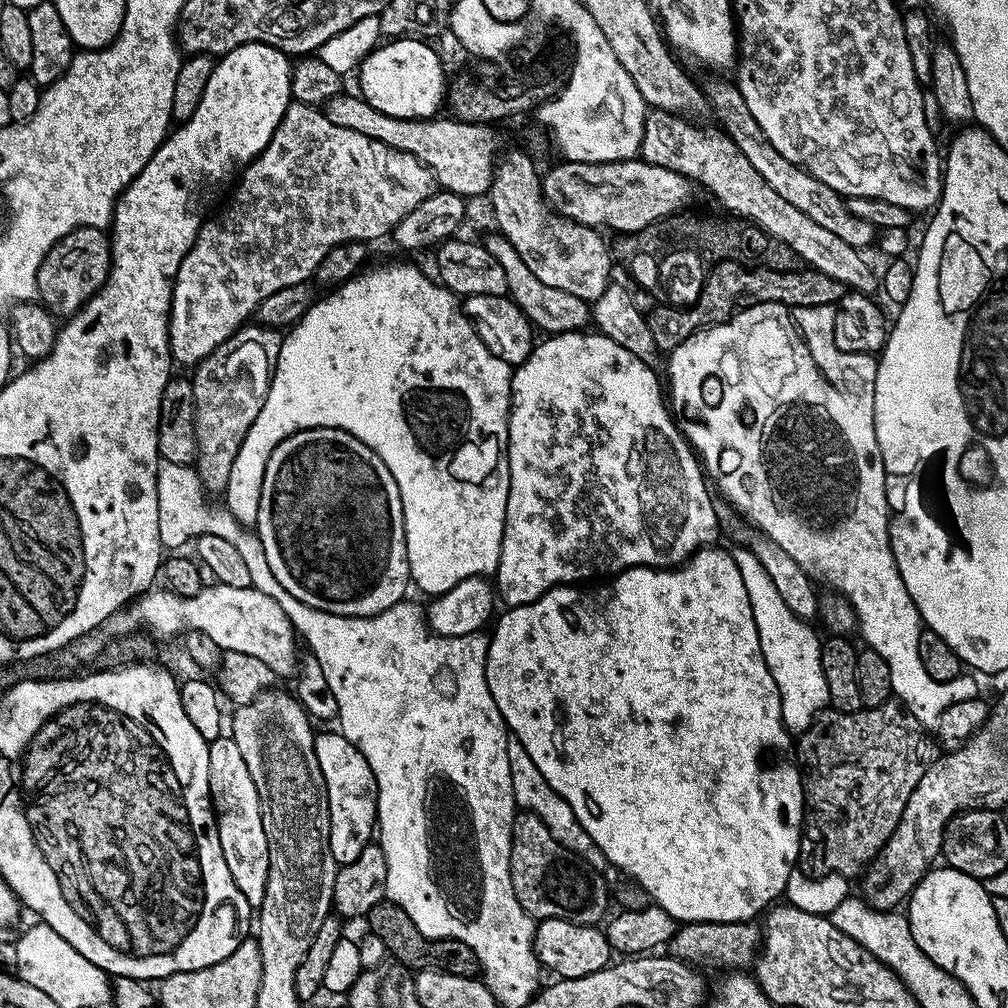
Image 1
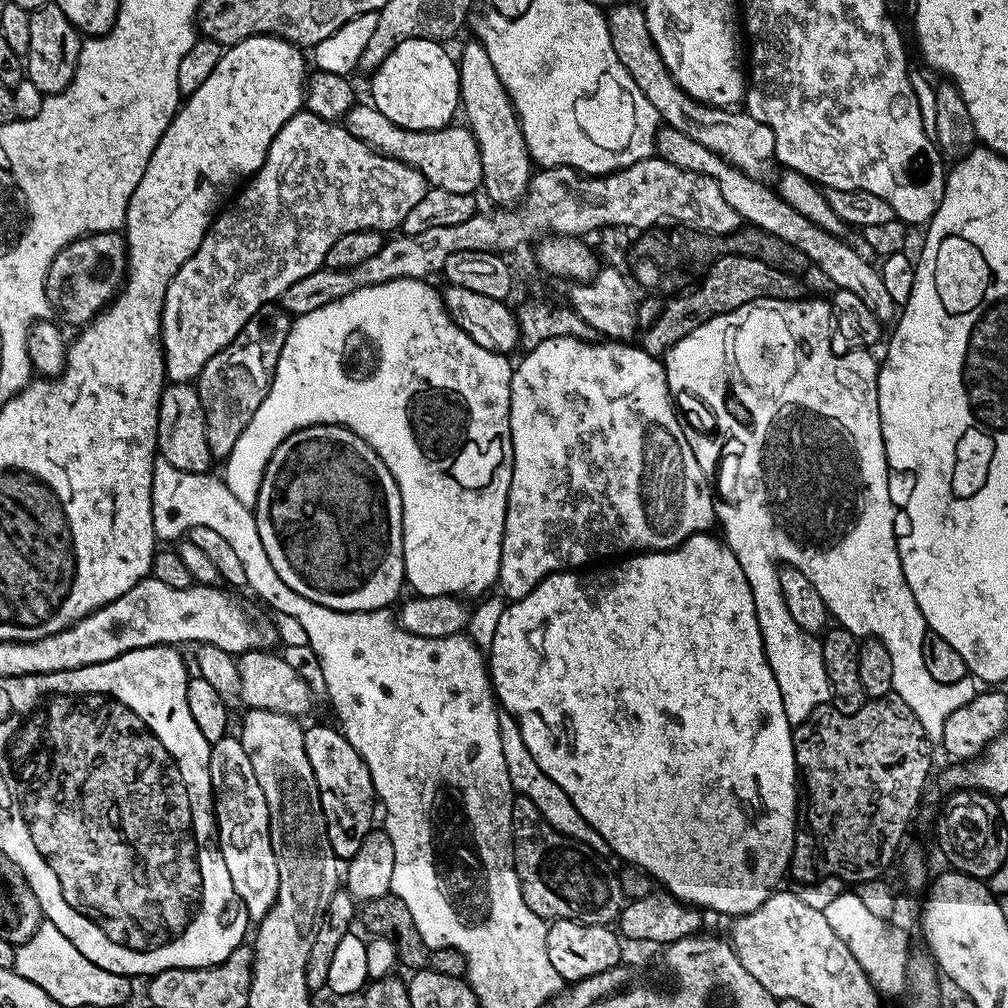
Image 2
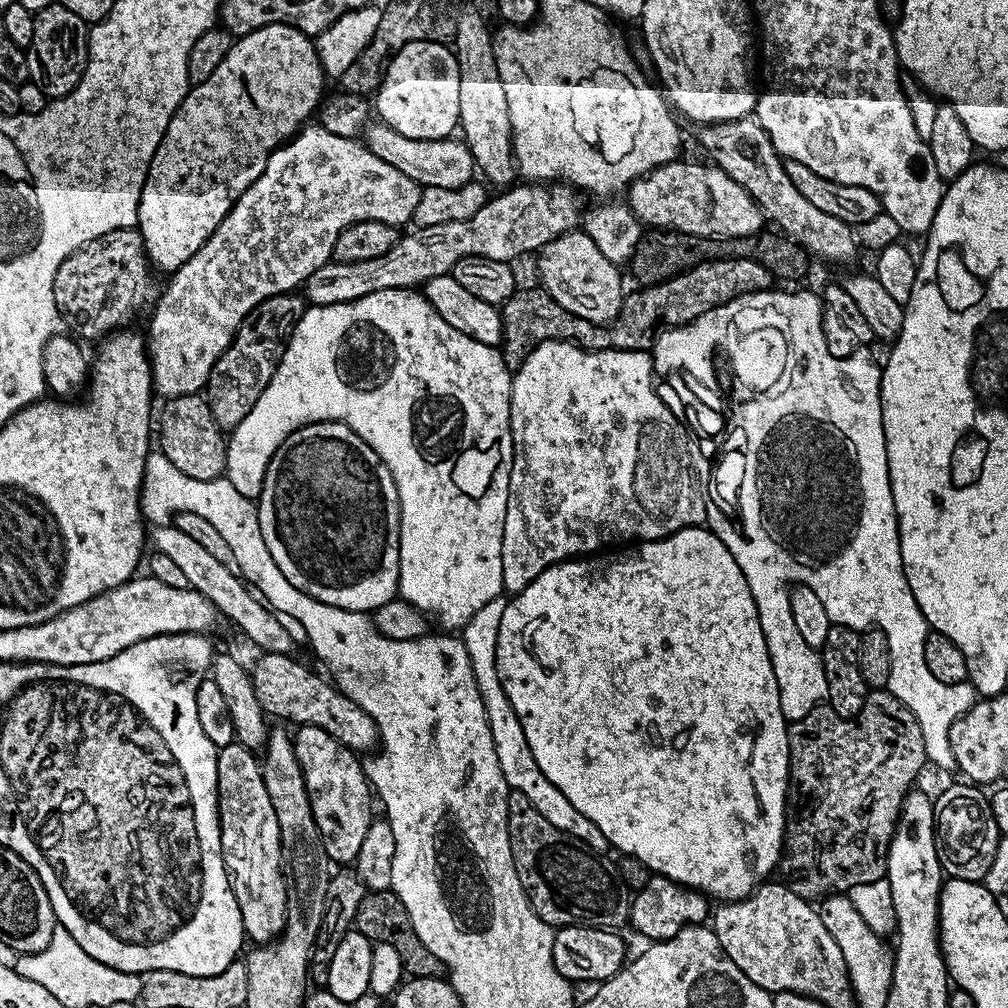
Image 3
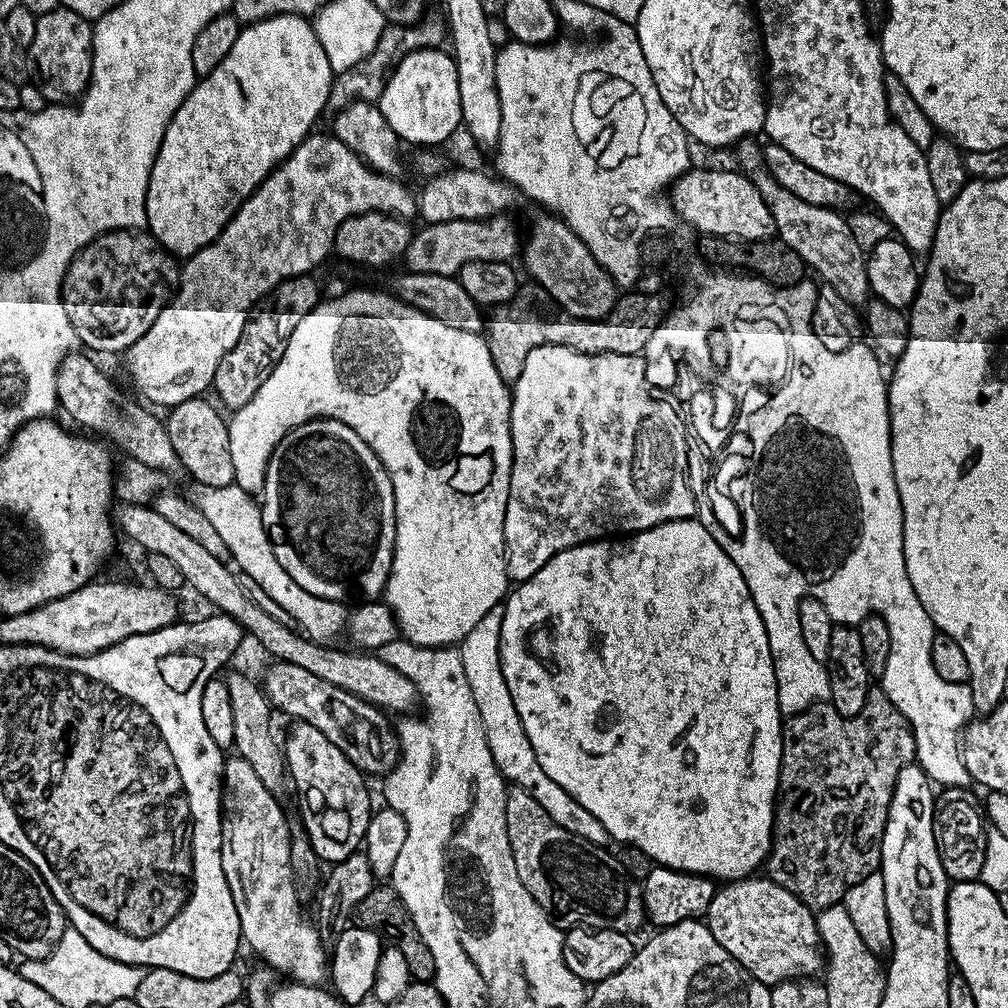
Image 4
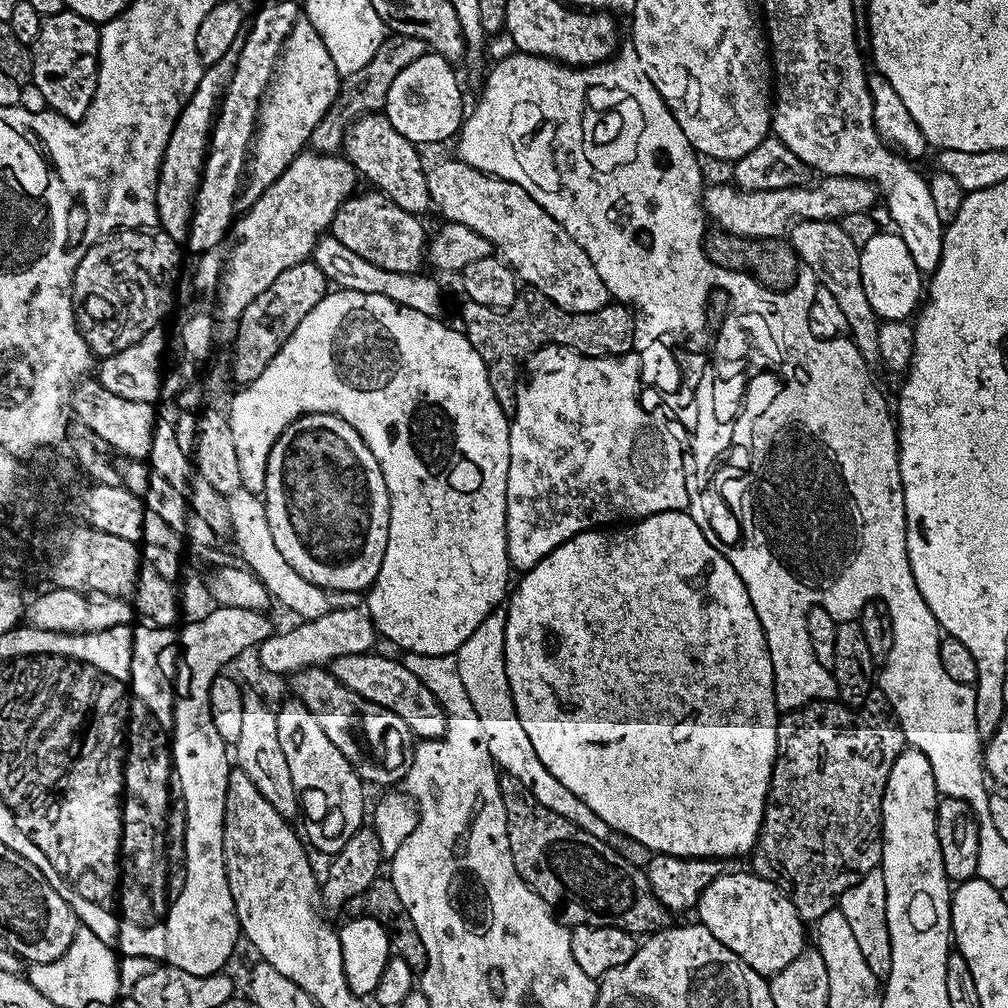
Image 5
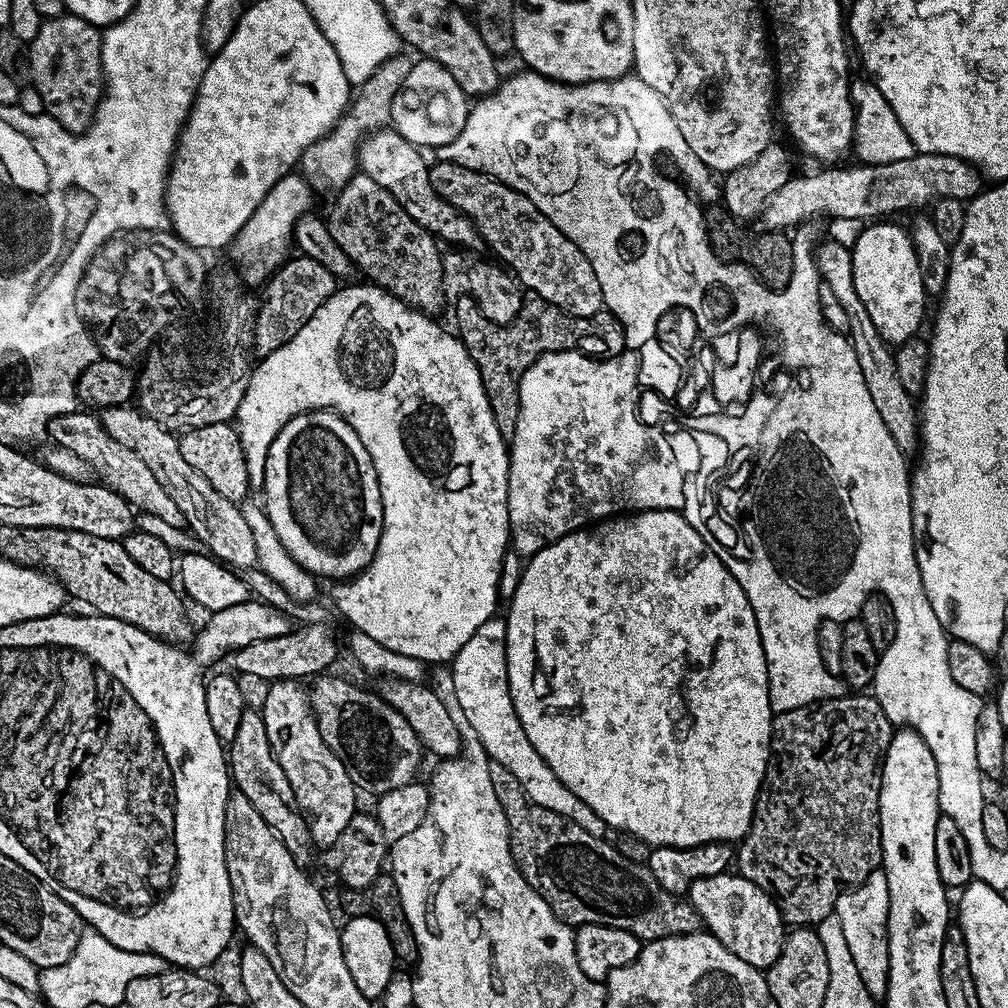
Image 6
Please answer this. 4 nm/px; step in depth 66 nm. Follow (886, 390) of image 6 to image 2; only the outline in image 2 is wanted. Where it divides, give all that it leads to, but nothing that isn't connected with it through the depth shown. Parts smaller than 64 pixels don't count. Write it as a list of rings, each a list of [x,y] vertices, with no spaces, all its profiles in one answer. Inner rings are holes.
[[[639,3],[620,4],[613,12],[609,11],[607,17],[618,59],[626,70],[630,70],[630,78],[634,78],[638,90],[650,98],[650,106],[658,110],[661,121],[698,142],[698,146],[706,146],[706,150],[718,154],[750,178],[763,181],[776,160],[774,130],[755,120],[746,110],[713,108],[711,104],[700,104],[685,94],[674,82],[670,70],[666,70],[666,62],[662,62],[662,54],[658,54],[654,38],[650,38],[650,26],[646,26],[646,14]]]

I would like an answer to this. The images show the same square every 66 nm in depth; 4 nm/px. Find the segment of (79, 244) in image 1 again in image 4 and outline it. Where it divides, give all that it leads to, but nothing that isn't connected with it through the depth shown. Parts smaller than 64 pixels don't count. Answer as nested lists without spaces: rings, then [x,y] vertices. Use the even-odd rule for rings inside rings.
[[[117,230],[115,232],[106,232],[103,236],[98,236],[96,239],[91,240],[90,243],[75,256],[64,275],[64,285],[60,291],[60,297],[66,306],[66,318],[70,318],[70,326],[74,326],[74,330],[76,331],[76,339],[85,349],[91,350],[93,353],[117,352],[117,354],[123,354],[127,352],[130,346],[134,346],[134,342],[138,342],[138,338],[142,338],[142,334],[146,334],[146,330],[150,330],[150,326],[154,326],[158,314],[168,305],[169,300],[171,300],[174,295],[174,289],[179,283],[180,268],[178,267],[177,257],[173,256],[171,252],[167,252],[165,248],[154,239],[151,232],[147,230]]]

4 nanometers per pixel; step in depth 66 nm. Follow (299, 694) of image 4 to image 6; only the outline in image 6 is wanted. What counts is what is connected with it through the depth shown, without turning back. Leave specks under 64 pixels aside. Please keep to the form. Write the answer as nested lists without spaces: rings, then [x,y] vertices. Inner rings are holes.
[[[321,674],[311,681],[310,707],[320,725],[326,746],[330,746],[332,753],[348,765],[352,783],[357,789],[364,791],[365,788],[368,792],[376,792],[375,794],[398,790],[398,786],[413,783],[417,779],[416,771],[420,768],[422,745],[418,734],[414,734],[414,729],[410,727],[410,722],[406,722],[406,718],[402,718],[402,714],[398,714],[398,710],[394,710],[394,706],[387,704],[375,691],[367,692],[340,676],[332,675]]]

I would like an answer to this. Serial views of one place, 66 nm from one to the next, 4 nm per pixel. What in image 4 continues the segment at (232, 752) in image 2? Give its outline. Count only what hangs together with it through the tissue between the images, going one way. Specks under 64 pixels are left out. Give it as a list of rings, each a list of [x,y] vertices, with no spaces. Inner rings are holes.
[[[232,754],[224,761],[222,791],[220,794],[220,833],[222,834],[222,870],[226,874],[226,882],[230,886],[230,894],[234,898],[234,906],[238,910],[240,934],[245,945],[248,944],[261,956],[269,969],[285,972],[285,977],[298,984],[325,983],[330,968],[326,963],[326,945],[320,941],[320,929],[304,917],[300,909],[298,885],[290,866],[290,820],[284,817],[277,797],[266,786],[262,786],[262,778],[258,778],[254,766],[246,762],[239,754]]]

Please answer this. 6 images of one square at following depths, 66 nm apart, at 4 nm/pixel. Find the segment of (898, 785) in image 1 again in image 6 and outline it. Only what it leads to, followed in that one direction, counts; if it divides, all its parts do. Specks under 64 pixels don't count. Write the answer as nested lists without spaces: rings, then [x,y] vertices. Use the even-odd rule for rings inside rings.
[[[845,694],[835,696],[832,700],[821,700],[811,707],[777,712],[772,721],[772,754],[768,758],[768,769],[756,799],[752,825],[743,840],[739,841],[734,864],[739,875],[754,882],[754,886],[770,893],[773,900],[780,906],[780,915],[784,917],[785,925],[815,926],[821,924],[827,916],[835,913],[836,903],[843,892],[861,884],[871,872],[877,871],[881,867],[884,855],[880,837],[880,787],[882,786],[884,756],[892,741],[894,726],[886,718],[879,699],[875,695],[864,695],[868,694]]]

